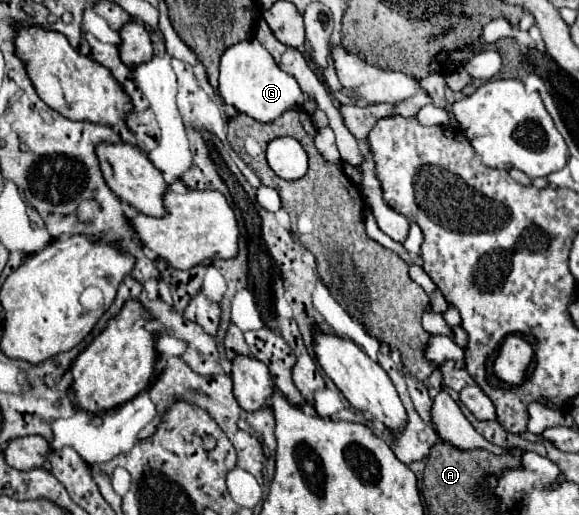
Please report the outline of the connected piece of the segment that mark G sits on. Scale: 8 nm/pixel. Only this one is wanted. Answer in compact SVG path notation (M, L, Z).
M258 39L240 41L226 49L220 61L220 95L228 105L236 111L260 121L270 123L276 121L282 113L296 109L304 103L302 89L298 81L282 71L274 57L266 51L266 47Z

